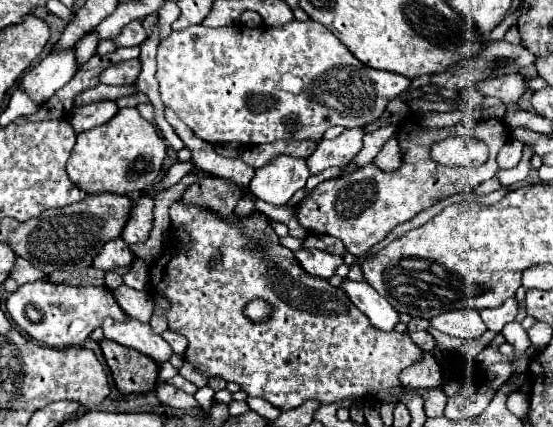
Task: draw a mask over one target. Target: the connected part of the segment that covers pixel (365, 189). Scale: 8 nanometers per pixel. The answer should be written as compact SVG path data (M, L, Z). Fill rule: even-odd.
M407 119L399 127L397 135L401 143L401 167L397 171L381 171L375 163L367 163L353 173L343 173L335 179L319 183L297 207L297 219L309 233L333 235L341 239L355 257L361 257L371 251L373 245L383 241L391 229L409 221L419 211L439 203L457 193L467 193L491 179L497 173L495 157L505 141L505 125L501 119L485 119L473 125L473 129L463 127L463 123L455 127L425 127L415 119ZM457 135L473 135L481 139L489 147L489 159L481 167L451 167L441 165L431 159L431 145L443 141L447 137Z

